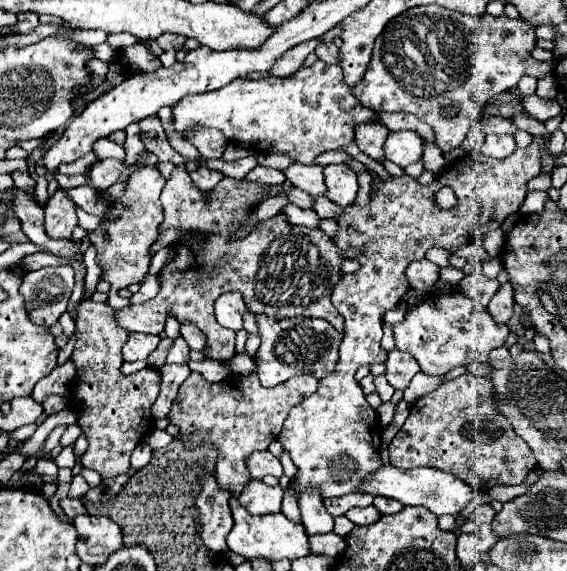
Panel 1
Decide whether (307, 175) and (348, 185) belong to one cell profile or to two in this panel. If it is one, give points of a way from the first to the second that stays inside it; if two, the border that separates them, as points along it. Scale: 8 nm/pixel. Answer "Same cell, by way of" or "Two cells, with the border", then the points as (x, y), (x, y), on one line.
Two cells, with the border (323, 167), (323, 177), (325, 178), (327, 186), (327, 197)

